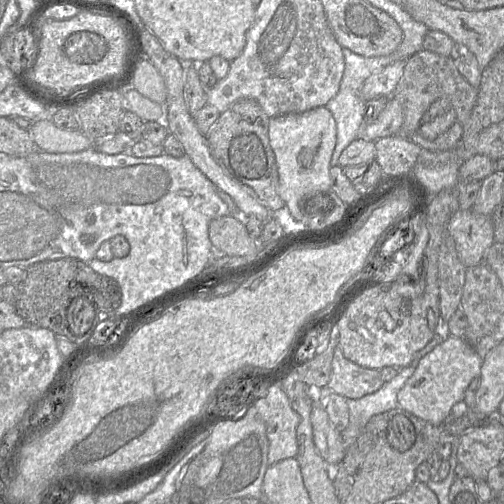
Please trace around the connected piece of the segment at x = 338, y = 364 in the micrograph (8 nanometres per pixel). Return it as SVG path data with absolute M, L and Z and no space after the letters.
M339 344L336 346L328 388L345 398L359 399L378 391L384 383L380 370L351 362L345 358Z

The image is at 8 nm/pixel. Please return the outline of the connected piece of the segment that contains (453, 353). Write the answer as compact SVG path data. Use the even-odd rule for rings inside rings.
M448 335L419 361L414 373L397 394L399 407L433 424L442 425L452 407L465 398L472 380L479 378L483 358L464 337Z

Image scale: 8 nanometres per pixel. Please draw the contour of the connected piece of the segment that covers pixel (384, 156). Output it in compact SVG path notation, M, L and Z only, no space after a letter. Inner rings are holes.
M392 135L375 141L376 157L384 175L411 172L422 148L406 136Z

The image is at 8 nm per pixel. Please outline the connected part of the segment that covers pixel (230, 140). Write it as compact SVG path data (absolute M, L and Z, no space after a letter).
M241 99L220 114L205 136L218 163L237 181L253 189L271 212L278 212L285 207L285 202L278 194L279 176L275 155L269 143L269 119L255 100Z

